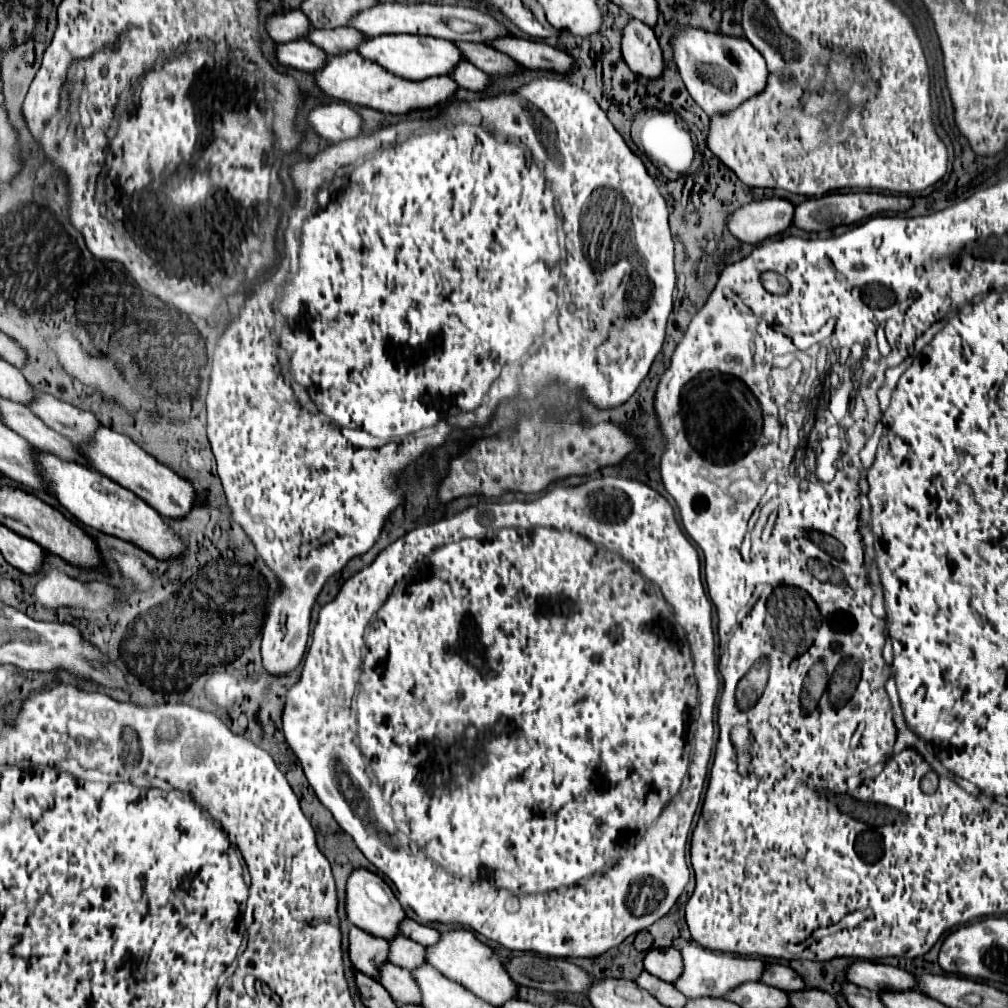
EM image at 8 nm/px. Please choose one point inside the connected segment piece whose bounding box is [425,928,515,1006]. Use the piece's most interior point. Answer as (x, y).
(458, 955)

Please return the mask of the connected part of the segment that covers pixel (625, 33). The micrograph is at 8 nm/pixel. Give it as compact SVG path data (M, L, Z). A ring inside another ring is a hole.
M629 18L621 30L621 50L627 66L645 76L657 78L663 72L663 56L653 30L637 18Z

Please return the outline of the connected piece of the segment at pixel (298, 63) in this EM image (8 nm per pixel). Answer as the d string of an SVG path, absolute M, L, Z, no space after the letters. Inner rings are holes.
M305 38L291 40L277 44L275 48L275 58L279 64L295 68L295 70L305 70L305 72L315 72L325 64L325 54L319 50L315 44L311 44Z

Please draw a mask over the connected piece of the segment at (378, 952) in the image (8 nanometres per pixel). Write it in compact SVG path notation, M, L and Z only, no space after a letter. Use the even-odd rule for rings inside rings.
M349 928L349 958L355 970L375 978L379 964L387 960L387 940L375 938L369 932L361 932L361 928Z

